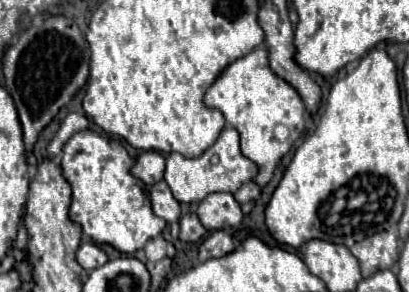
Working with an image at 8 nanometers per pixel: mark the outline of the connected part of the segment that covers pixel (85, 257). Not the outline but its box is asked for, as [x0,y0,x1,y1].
[76,243,108,271]

